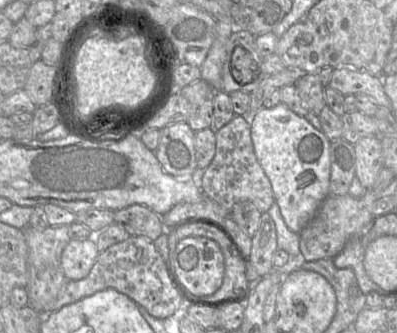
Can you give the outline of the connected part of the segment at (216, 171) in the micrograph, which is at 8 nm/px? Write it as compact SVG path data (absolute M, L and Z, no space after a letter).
M236 115L216 131L216 151L213 160L203 171L202 192L226 211L239 201L252 203L262 213L275 204L271 183L260 165L251 138L250 115Z

